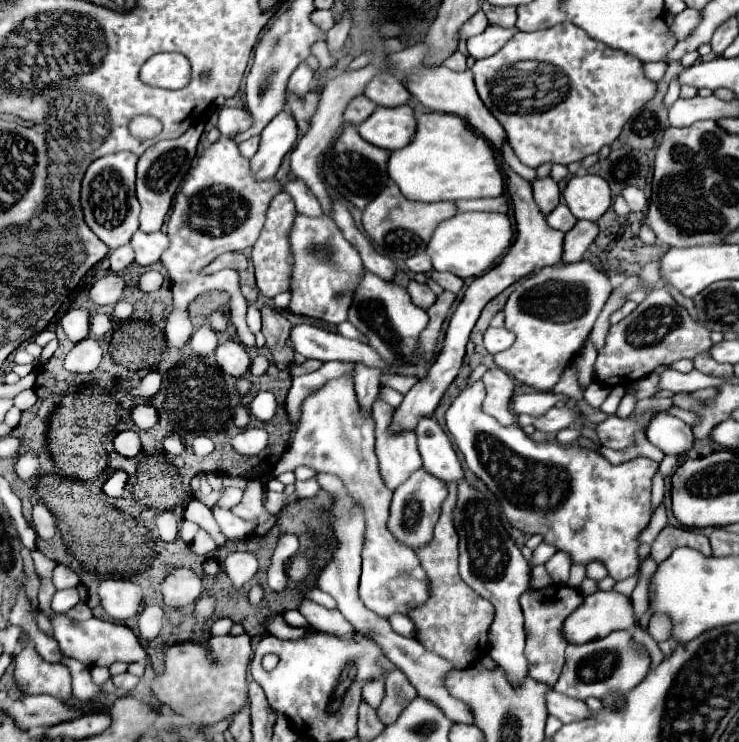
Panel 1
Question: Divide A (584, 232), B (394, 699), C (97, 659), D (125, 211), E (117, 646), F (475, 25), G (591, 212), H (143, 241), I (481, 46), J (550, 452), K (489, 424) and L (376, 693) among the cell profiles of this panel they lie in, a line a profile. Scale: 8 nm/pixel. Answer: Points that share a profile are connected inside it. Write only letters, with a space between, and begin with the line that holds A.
A
B
C E
D
F
G
H
I
J K
L

